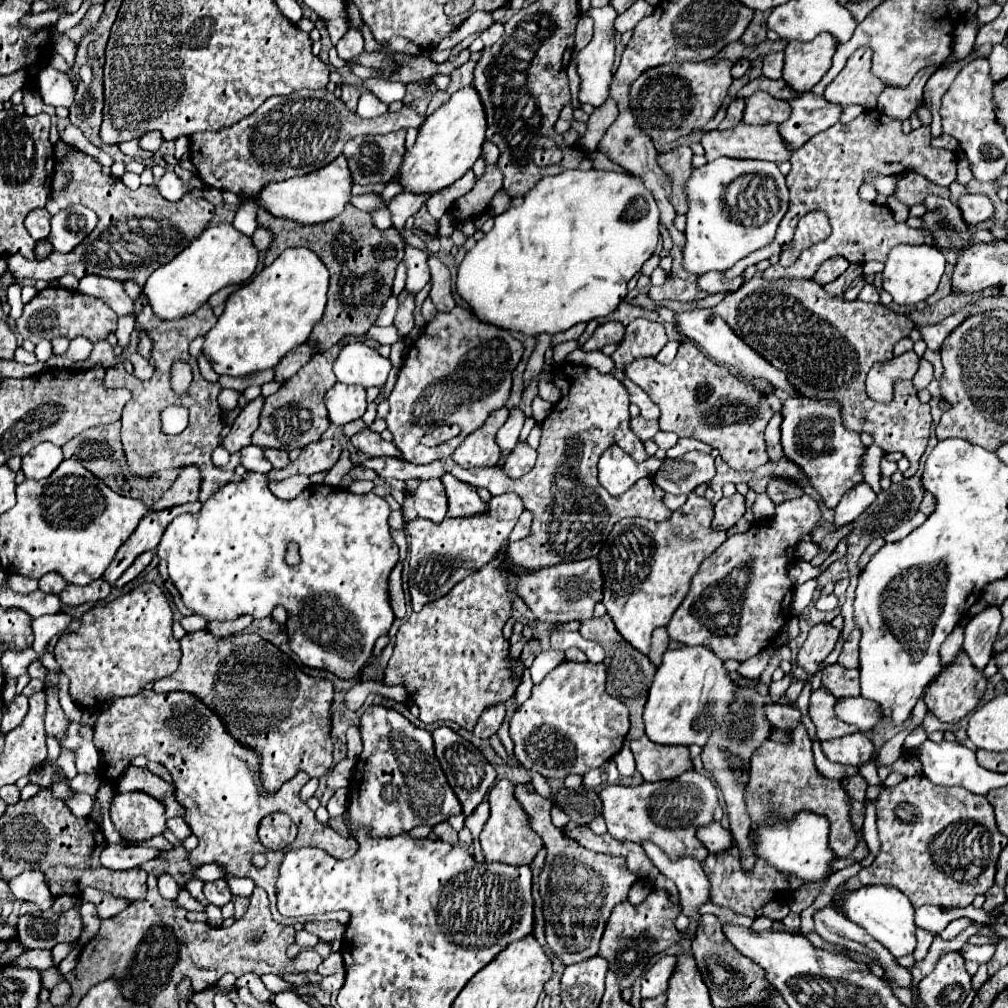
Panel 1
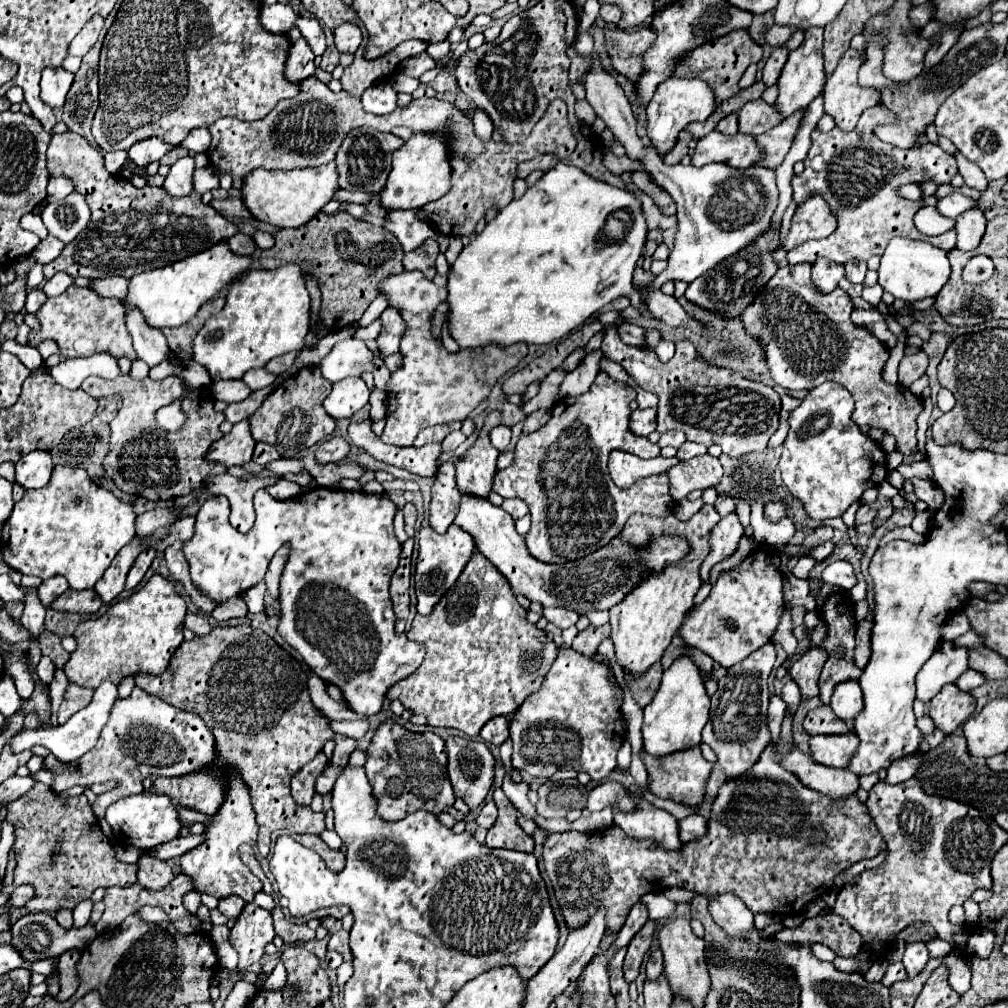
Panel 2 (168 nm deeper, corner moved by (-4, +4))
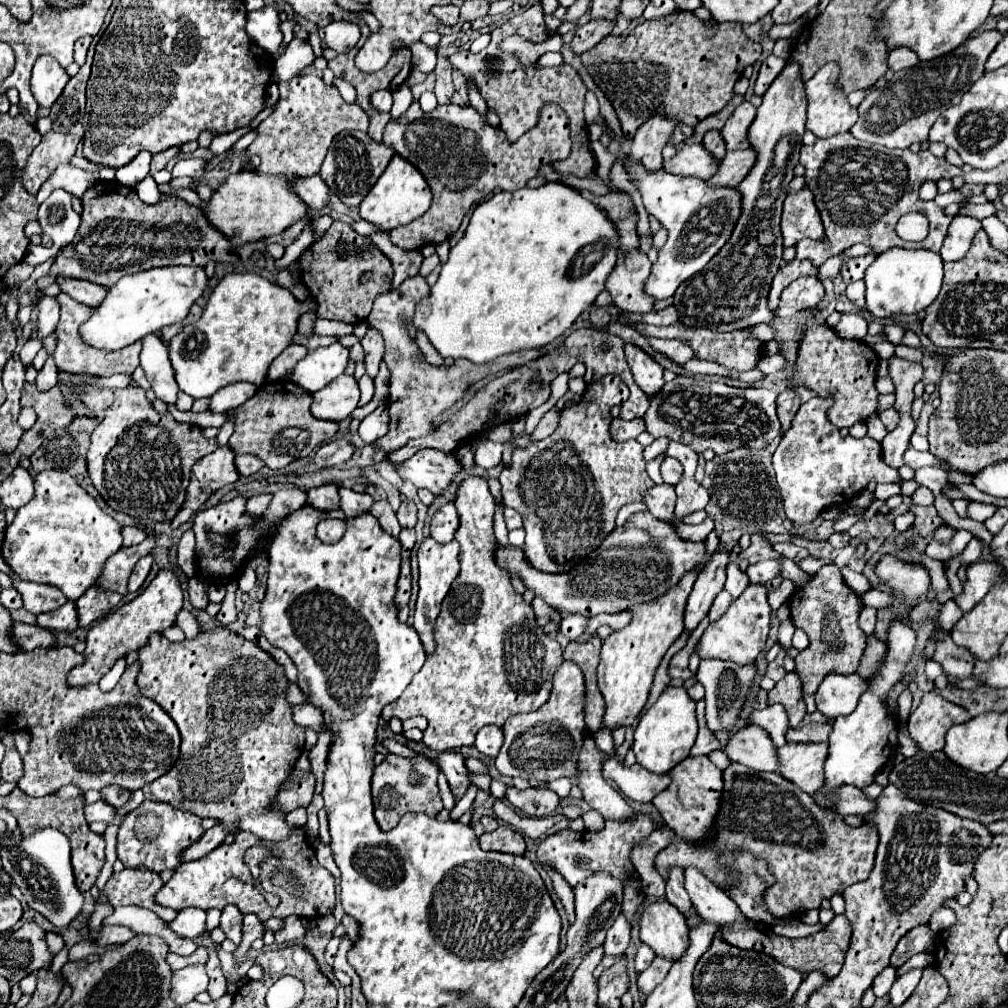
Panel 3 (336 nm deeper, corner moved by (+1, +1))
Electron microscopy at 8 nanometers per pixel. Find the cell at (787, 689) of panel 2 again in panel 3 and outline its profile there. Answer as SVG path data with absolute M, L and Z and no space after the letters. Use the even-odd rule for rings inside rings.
M776 703L776 705L768 705L762 711L754 711L750 715L750 723L762 723L762 727L770 731L770 737L774 743L778 743L778 747L786 743L786 731L790 729L790 723L784 705Z

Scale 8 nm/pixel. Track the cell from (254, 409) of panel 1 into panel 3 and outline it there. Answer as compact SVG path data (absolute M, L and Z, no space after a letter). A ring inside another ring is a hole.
M224 445L194 463L186 503L184 509L172 519L172 529L178 529L178 525L188 521L188 517L196 513L214 491L228 483L234 483L240 477L234 467L234 457L234 451Z

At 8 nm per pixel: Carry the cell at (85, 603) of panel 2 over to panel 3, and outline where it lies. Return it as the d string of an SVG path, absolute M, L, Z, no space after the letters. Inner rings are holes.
M66 601L62 607L58 607L56 611L48 611L48 613L40 613L38 615L38 625L44 629L56 629L56 631L74 631L78 627L78 619L76 619L76 603L74 601Z

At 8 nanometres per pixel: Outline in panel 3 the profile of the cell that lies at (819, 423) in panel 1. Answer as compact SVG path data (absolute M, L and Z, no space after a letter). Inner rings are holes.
M812 397L800 405L792 427L782 435L778 449L772 455L772 465L776 471L776 481L782 493L786 517L794 523L812 523L826 507L834 507L866 489L870 481L874 483L896 483L898 471L888 467L880 455L880 443L870 437L854 439L842 437L838 427L828 419L828 409L834 397Z

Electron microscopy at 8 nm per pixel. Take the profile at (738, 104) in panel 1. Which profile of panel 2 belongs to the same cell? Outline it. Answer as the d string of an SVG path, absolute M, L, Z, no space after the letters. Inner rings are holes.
M735 114L725 116L725 118L717 124L715 130L721 132L721 134L727 134L727 136L735 136L735 134L737 134L737 116L735 116Z

